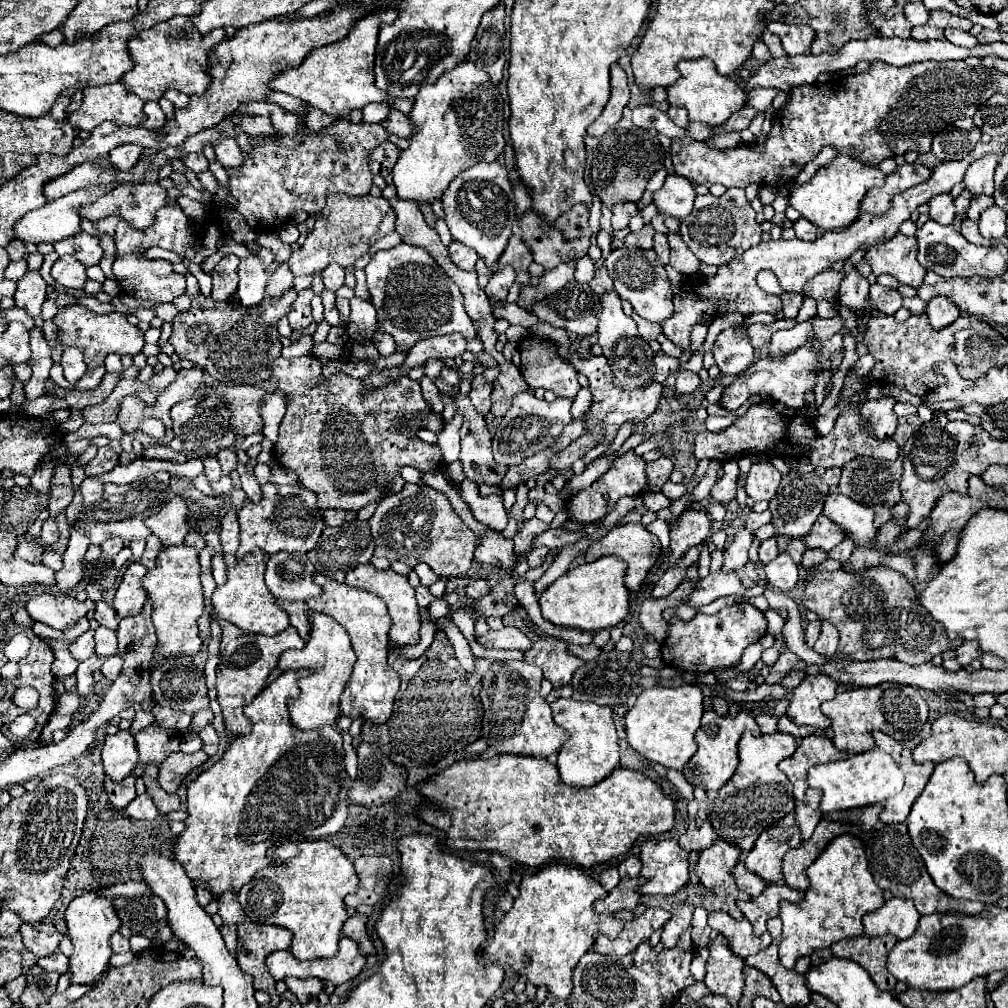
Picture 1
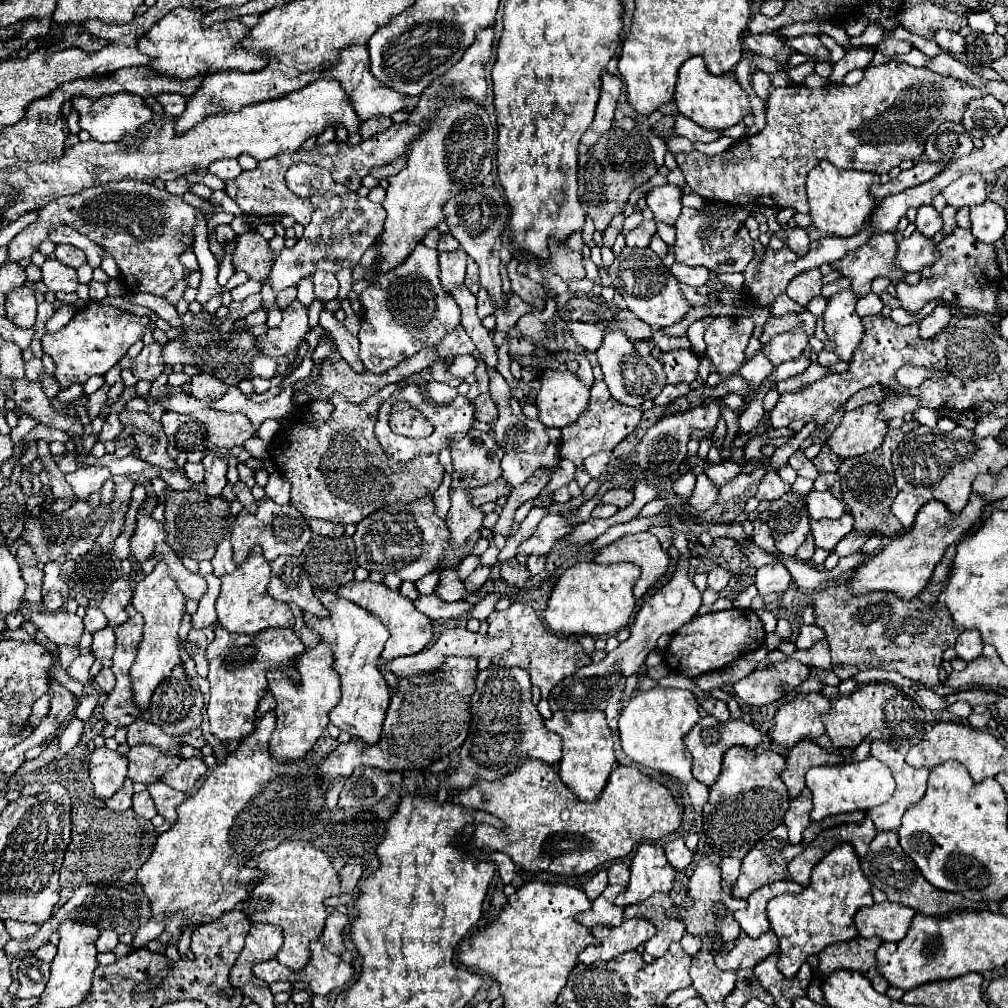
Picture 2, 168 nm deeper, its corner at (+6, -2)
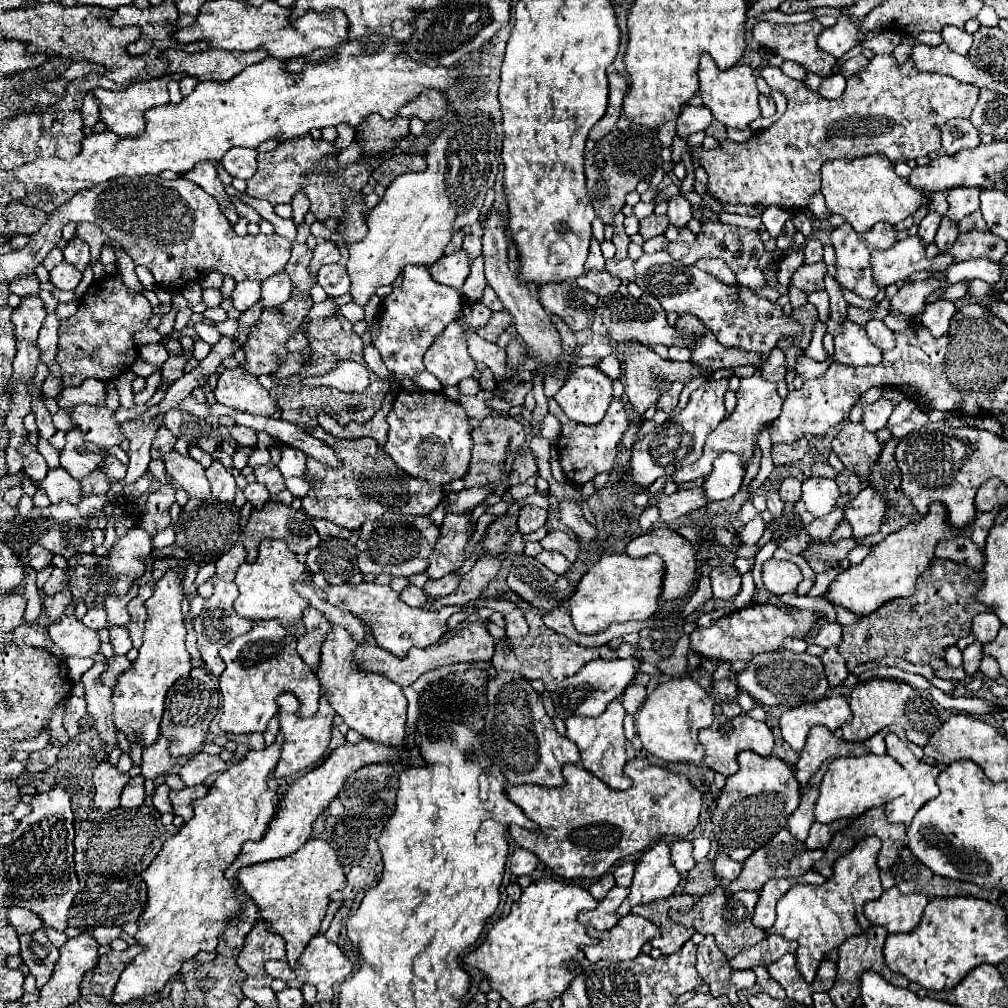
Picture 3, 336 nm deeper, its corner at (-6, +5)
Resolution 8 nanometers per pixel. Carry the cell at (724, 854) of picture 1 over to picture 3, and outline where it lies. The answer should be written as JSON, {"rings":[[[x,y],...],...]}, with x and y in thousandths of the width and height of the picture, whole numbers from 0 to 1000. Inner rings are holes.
{"rings":[[[708,880],[702,888],[696,888],[694,894],[688,898],[687,918],[696,928],[708,928],[712,939],[724,951],[724,949],[732,947],[738,939],[744,939],[760,930],[754,920],[748,920],[745,912],[752,890],[753,888],[749,884],[733,884],[720,890],[718,880]]]}

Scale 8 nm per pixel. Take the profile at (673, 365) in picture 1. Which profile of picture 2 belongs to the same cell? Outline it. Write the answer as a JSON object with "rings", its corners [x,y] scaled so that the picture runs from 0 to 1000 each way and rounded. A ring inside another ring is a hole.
{"rings":[[[669,347],[669,349],[655,351],[655,361],[663,371],[663,379],[687,381],[692,373],[694,353],[685,347]]]}

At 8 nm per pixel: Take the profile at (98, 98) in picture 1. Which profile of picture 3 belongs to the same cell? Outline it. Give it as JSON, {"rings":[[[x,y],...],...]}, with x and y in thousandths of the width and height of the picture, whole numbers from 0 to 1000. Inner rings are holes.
{"rings":[[[181,72],[164,74],[159,77],[149,78],[149,80],[129,84],[125,90],[93,88],[91,92],[99,100],[99,118],[115,134],[137,134],[137,130],[141,130],[141,126],[143,126],[143,110],[147,110],[151,106],[157,106],[157,104],[165,104],[167,102],[167,82],[170,79],[178,81],[184,75]]]}

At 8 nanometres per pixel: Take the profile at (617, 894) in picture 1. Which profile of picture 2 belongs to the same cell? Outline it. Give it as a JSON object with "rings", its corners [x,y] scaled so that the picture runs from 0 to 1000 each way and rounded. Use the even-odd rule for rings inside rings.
{"rings":[[[595,889],[593,893],[587,895],[587,901],[583,905],[577,905],[571,909],[571,915],[575,915],[581,921],[587,921],[593,917],[595,919],[615,919],[615,915],[619,913],[617,905],[619,901],[613,901],[607,895],[599,893],[599,889]]]}

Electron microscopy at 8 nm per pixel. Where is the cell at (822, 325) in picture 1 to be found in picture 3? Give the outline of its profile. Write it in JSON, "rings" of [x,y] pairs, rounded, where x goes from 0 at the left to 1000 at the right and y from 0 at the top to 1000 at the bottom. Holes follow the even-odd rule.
{"rings":[[[770,344],[764,352],[762,352],[762,356],[760,356],[760,360],[756,362],[756,370],[758,370],[758,374],[760,376],[764,376],[764,378],[776,378],[778,374],[780,374],[780,352],[778,352],[778,348],[774,346],[774,344]]]}

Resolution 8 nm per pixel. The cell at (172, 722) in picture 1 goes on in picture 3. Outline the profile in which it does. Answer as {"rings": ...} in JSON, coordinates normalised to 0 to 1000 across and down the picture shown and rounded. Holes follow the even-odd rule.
{"rings":[[[159,729],[149,741],[143,743],[141,769],[145,773],[155,773],[157,769],[163,769],[165,765],[171,765],[173,759],[177,757],[177,753],[173,753],[173,749],[169,749],[167,739],[169,739],[169,735]]]}

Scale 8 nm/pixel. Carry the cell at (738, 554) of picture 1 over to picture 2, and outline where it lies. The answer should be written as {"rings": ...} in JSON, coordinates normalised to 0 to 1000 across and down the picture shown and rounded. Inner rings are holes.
{"rings":[[[708,563],[704,569],[702,569],[702,583],[706,583],[708,587],[716,587],[720,581],[722,581],[722,577],[724,577],[724,567],[720,567],[720,565],[716,565],[716,563]]]}

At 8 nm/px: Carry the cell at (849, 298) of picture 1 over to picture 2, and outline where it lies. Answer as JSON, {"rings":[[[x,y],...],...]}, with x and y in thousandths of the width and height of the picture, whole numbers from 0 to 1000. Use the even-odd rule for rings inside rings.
{"rings":[[[835,288],[821,298],[821,304],[815,312],[817,329],[827,339],[825,349],[835,357],[843,359],[847,345],[855,339],[857,323],[853,313],[847,310],[849,294],[843,288]]]}

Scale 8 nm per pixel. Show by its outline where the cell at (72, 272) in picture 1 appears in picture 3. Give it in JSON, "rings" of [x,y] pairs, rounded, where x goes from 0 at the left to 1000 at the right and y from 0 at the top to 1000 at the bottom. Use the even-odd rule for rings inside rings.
{"rings":[[[58,261],[52,269],[50,269],[50,279],[54,281],[54,285],[58,287],[75,287],[75,283],[79,281],[81,271],[75,265],[69,265],[69,261]]]}

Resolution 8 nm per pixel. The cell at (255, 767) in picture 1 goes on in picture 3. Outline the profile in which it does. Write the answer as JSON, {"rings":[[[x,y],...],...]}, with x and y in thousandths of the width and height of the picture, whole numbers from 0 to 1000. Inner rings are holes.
{"rings":[[[276,727],[276,733],[268,741],[260,745],[246,745],[246,749],[238,757],[218,767],[212,779],[208,781],[206,789],[192,795],[192,811],[187,816],[183,816],[181,822],[161,838],[157,850],[141,866],[141,872],[147,878],[147,896],[141,906],[141,912],[137,912],[139,922],[135,934],[143,938],[145,943],[135,947],[135,951],[121,963],[113,979],[113,995],[135,993],[153,983],[159,983],[163,975],[169,971],[169,967],[179,963],[183,953],[194,949],[198,943],[212,943],[228,914],[240,906],[242,894],[234,890],[236,886],[230,880],[230,876],[222,870],[222,864],[236,852],[244,834],[260,832],[264,828],[268,814],[278,803],[276,785],[266,781],[266,771],[272,767],[272,761],[278,753],[278,739],[280,727]]]}

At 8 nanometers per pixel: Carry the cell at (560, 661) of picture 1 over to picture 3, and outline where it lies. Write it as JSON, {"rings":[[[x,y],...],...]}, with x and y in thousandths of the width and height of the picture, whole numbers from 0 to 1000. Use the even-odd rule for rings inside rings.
{"rings":[[[520,604],[520,614],[526,622],[520,632],[498,632],[496,636],[492,636],[492,648],[488,652],[488,660],[492,662],[492,666],[514,666],[522,674],[538,674],[542,686],[548,688],[560,672],[573,668],[583,656],[611,652],[611,648],[603,640],[575,642],[573,638],[562,634],[560,630],[544,624],[538,616],[538,610],[528,604]]]}

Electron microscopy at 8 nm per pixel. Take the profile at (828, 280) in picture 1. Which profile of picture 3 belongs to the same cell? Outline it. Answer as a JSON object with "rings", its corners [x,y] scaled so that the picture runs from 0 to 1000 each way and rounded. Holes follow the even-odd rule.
{"rings":[[[808,261],[808,263],[796,263],[786,273],[786,283],[798,289],[800,293],[808,289],[817,289],[817,273],[819,273],[819,261]]]}

